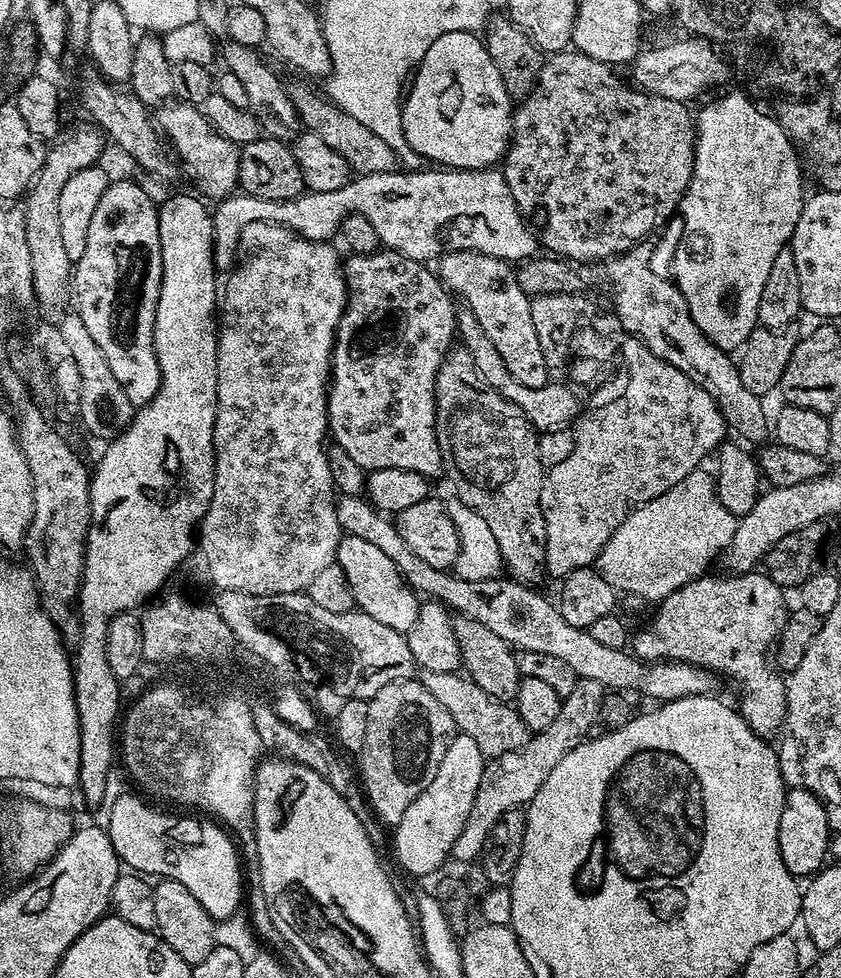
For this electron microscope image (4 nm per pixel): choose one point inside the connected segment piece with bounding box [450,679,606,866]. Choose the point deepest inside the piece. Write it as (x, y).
(509, 781)

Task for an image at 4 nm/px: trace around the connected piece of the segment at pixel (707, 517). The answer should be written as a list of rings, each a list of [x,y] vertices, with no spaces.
[[[704,470],[691,472],[686,474],[686,478],[682,478],[682,482],[678,482],[678,486],[670,486],[666,494],[658,494],[658,498],[635,508],[624,519],[622,526],[614,530],[614,534],[600,551],[595,567],[617,593],[629,592],[632,596],[659,602],[674,594],[674,590],[686,586],[686,582],[698,579],[711,569],[708,567],[711,566],[712,559],[719,552],[721,555],[734,538],[737,519],[738,517],[730,514],[730,510],[726,510],[726,506],[722,506],[722,502],[718,500],[715,479],[709,473],[707,476]]]

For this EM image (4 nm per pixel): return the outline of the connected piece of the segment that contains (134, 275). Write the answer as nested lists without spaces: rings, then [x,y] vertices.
[[[113,179],[102,194],[102,198],[98,198],[98,206],[94,209],[94,218],[90,218],[90,234],[86,234],[86,250],[82,254],[82,258],[75,261],[71,282],[71,287],[74,289],[75,311],[79,312],[82,322],[86,322],[86,331],[94,337],[94,342],[98,342],[98,347],[102,349],[102,354],[106,357],[110,371],[113,372],[114,378],[118,378],[118,386],[122,386],[126,398],[130,398],[133,406],[147,404],[160,388],[160,367],[158,366],[156,351],[152,345],[154,342],[154,310],[158,310],[158,290],[162,286],[162,250],[158,238],[159,217],[157,201],[154,202],[148,197],[148,192],[142,185],[135,184],[132,180]]]

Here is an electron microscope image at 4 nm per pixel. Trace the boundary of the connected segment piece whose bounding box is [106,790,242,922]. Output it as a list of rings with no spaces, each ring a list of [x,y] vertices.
[[[128,790],[121,791],[120,796],[117,798],[117,802],[114,803],[113,809],[108,812],[106,815],[106,831],[108,837],[110,838],[110,842],[114,846],[114,850],[119,854],[121,861],[125,865],[128,864],[133,873],[143,874],[145,877],[153,878],[152,876],[156,876],[155,878],[163,878],[166,880],[173,880],[174,882],[182,882],[182,886],[186,886],[186,890],[190,890],[190,894],[194,894],[194,898],[198,898],[198,902],[202,902],[202,906],[212,915],[212,919],[217,922],[223,922],[229,920],[231,916],[237,915],[239,906],[242,904],[242,860],[238,855],[237,845],[234,843],[233,837],[229,835],[227,831],[219,823],[213,822],[208,818],[197,818],[192,814],[184,814],[188,816],[171,816],[168,812],[159,812],[156,808],[151,808],[150,805],[147,804],[149,801],[145,799],[143,795],[137,794],[135,791],[128,792]]]

